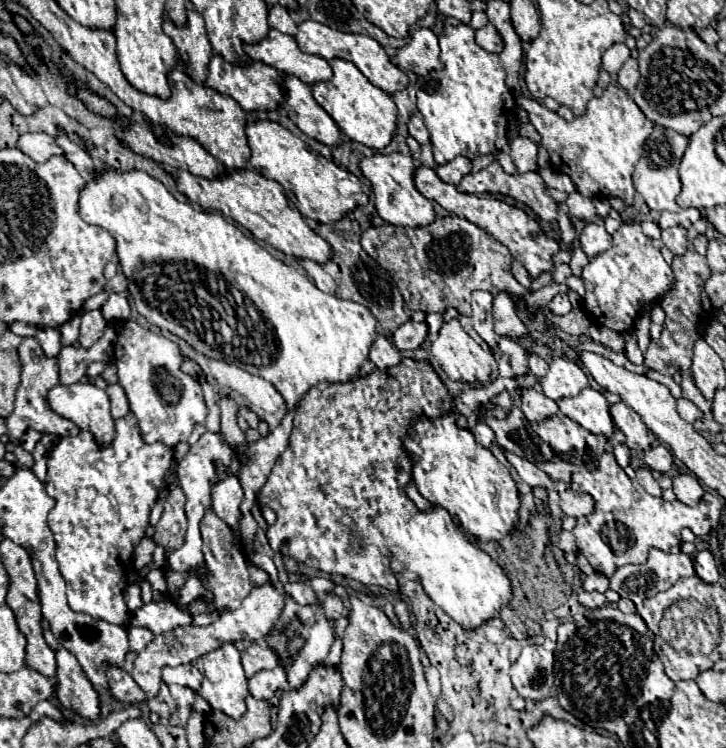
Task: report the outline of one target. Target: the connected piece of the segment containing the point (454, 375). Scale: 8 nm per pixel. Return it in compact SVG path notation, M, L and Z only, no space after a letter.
M457 319L445 323L431 345L431 353L453 381L487 383L491 377L491 355L481 349Z

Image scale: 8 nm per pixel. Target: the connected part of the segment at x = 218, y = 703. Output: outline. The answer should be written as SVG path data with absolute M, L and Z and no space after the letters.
M225 643L219 649L205 653L203 657L195 659L195 667L203 675L199 695L211 705L211 709L223 711L225 715L239 719L245 713L245 697L249 695L249 691L247 691L247 677L243 673L243 665L241 665L241 655L235 649L235 645Z

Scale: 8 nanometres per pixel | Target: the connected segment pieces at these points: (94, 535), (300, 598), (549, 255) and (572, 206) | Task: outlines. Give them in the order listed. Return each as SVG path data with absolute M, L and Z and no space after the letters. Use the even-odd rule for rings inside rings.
M133 413L115 421L115 439L109 445L97 443L93 433L81 431L75 437L61 437L47 459L47 495L55 499L55 507L47 515L47 525L57 543L57 563L67 583L67 601L73 611L89 613L117 625L127 625L129 609L123 599L127 587L127 571L131 569L133 549L145 535L149 511L159 497L163 477L173 461L173 453L163 443L147 445L139 435Z
M295 581L295 583L285 583L283 589L301 605L311 605L311 603L317 603L317 597L313 593L313 589L309 587L309 583L303 583L303 581Z
M419 167L415 173L415 187L419 189L419 193L423 193L427 199L437 201L443 209L447 209L449 213L455 213L457 217L469 219L471 223L475 223L477 227L481 227L485 233L489 233L495 241L503 243L509 253L513 255L513 259L517 259L529 273L531 279L537 279L541 273L553 271L553 255L557 255L561 251L559 243L551 237L547 237L539 223L535 219L531 219L523 209L517 209L513 205L507 205L505 201L499 201L495 197L477 197L477 195L469 195L469 193L461 193L457 191L455 185L449 185L445 181L441 181L437 177L437 173L429 167ZM531 233L537 233L537 239L531 239Z
M571 193L567 197L567 207L569 207L569 215L571 217L577 217L581 221L593 221L597 217L597 211L595 211L595 205L591 203L591 199L583 197L581 193Z

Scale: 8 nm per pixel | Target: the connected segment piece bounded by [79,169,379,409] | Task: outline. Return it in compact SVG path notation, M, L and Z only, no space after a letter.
M139 169L99 171L79 193L79 215L85 223L107 229L115 239L119 267L131 281L127 291L139 315L181 337L205 357L225 359L225 363L267 379L283 395L287 409L295 409L313 385L345 383L359 375L369 361L369 347L379 333L377 319L367 307L319 291L295 267L269 255L265 247L245 237L221 215L195 211L189 203L179 203L149 173Z

